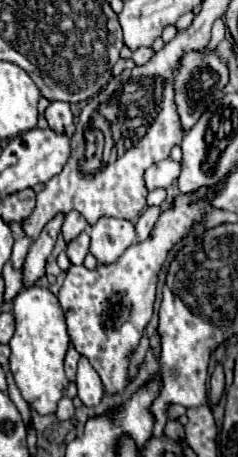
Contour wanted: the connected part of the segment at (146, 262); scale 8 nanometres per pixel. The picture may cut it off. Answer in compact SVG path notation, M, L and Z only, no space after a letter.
M206 190L192 196L178 196L176 206L160 214L152 234L144 242L134 242L116 264L86 270L84 266L70 266L64 284L58 292L60 306L66 312L68 334L74 348L90 360L98 372L106 394L120 394L128 386L128 356L138 346L146 324L152 318L158 272L168 256L168 250L182 240L188 230L202 216L200 198Z

